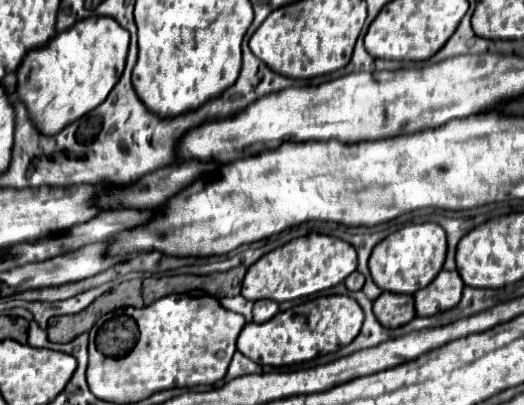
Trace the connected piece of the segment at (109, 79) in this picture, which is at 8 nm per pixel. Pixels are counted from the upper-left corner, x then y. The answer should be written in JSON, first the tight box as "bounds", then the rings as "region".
{"bounds":[17,17,129,135],"region":[[[89,17],[75,23],[71,29],[57,33],[39,49],[31,49],[17,69],[17,95],[25,103],[33,125],[43,135],[55,135],[69,123],[91,113],[97,105],[105,101],[113,85],[119,81],[129,47],[129,33],[111,17]]]}

